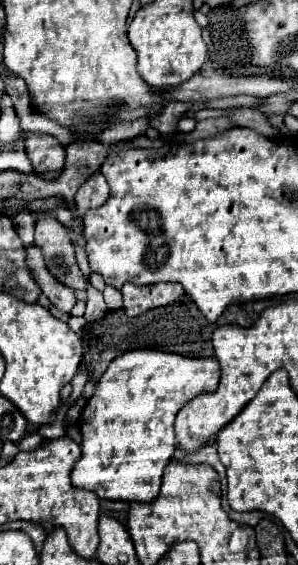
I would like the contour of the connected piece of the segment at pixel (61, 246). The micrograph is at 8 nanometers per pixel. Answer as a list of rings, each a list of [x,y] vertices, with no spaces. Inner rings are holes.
[[[41,217],[35,223],[35,243],[45,253],[47,269],[67,287],[85,289],[85,279],[77,267],[71,237],[53,217]]]

